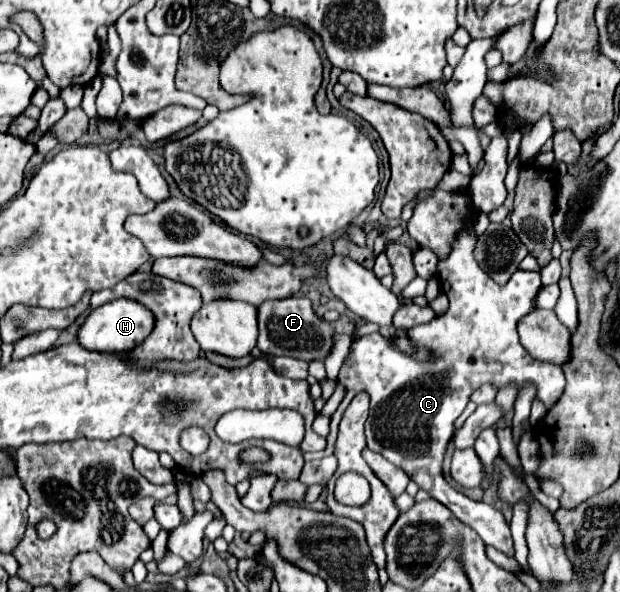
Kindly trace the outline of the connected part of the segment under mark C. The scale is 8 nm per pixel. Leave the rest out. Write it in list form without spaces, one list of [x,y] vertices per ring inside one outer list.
[[[468,226],[460,232],[460,236],[454,242],[454,250],[450,252],[450,256],[446,260],[438,262],[438,278],[442,284],[444,294],[450,300],[450,308],[446,314],[436,316],[432,322],[428,324],[420,324],[408,330],[412,344],[420,344],[420,348],[428,348],[432,352],[436,352],[436,356],[430,362],[422,362],[416,360],[404,352],[400,352],[398,348],[392,348],[392,344],[388,344],[388,340],[384,340],[384,336],[380,334],[370,334],[370,336],[362,336],[354,346],[352,346],[352,366],[342,366],[338,380],[346,386],[346,398],[343,398],[340,406],[332,415],[330,432],[327,436],[326,448],[316,457],[323,458],[334,453],[334,445],[338,435],[339,424],[346,408],[356,394],[360,392],[368,392],[370,394],[370,418],[366,422],[366,438],[368,438],[368,448],[382,454],[386,460],[390,460],[392,464],[404,468],[408,472],[408,476],[422,488],[426,490],[432,498],[436,498],[438,502],[442,502],[444,506],[448,506],[452,510],[452,514],[468,524],[470,528],[474,528],[478,532],[478,536],[498,548],[500,552],[514,556],[514,542],[512,542],[512,534],[510,534],[510,526],[504,520],[504,516],[490,504],[484,502],[476,502],[468,496],[464,496],[462,492],[456,492],[454,486],[450,486],[442,474],[442,460],[444,460],[444,452],[446,446],[454,434],[454,420],[464,412],[472,392],[484,384],[496,384],[498,388],[508,384],[508,382],[516,382],[518,388],[532,380],[538,386],[538,400],[542,400],[546,404],[546,408],[550,410],[556,400],[562,396],[564,392],[564,374],[562,368],[558,364],[552,362],[542,362],[536,360],[528,354],[528,350],[520,344],[518,340],[518,330],[516,324],[522,316],[526,316],[528,312],[536,310],[536,296],[542,288],[540,282],[540,274],[538,272],[528,272],[528,270],[518,270],[516,274],[512,274],[510,282],[504,286],[498,286],[474,260],[474,248],[476,248],[476,236],[474,236],[474,228]]]

